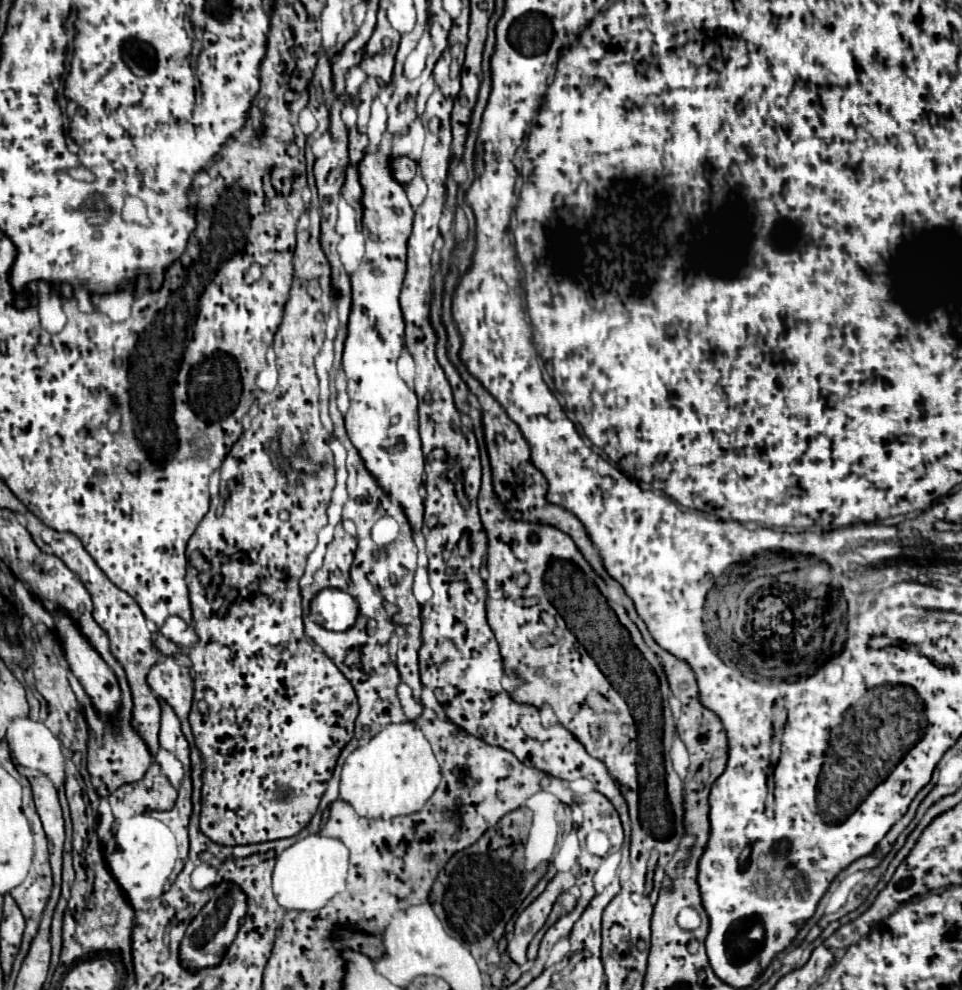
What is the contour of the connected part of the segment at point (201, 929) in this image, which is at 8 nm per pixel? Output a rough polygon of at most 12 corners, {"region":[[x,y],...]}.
{"region":[[231,881],[209,891],[181,957],[195,971],[217,965],[247,913]]}

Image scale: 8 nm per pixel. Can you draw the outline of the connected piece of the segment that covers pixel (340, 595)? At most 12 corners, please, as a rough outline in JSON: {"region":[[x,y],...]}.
{"region":[[341,589],[311,601],[311,619],[329,631],[355,623],[357,601]]}

